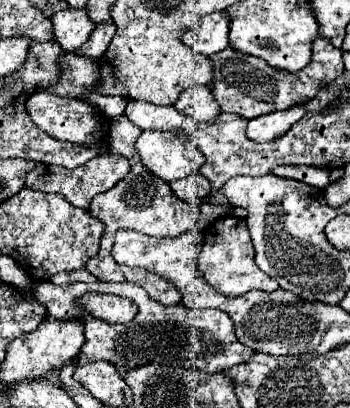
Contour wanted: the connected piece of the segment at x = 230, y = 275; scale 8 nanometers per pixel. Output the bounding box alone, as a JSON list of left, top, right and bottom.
[197,216,279,296]

